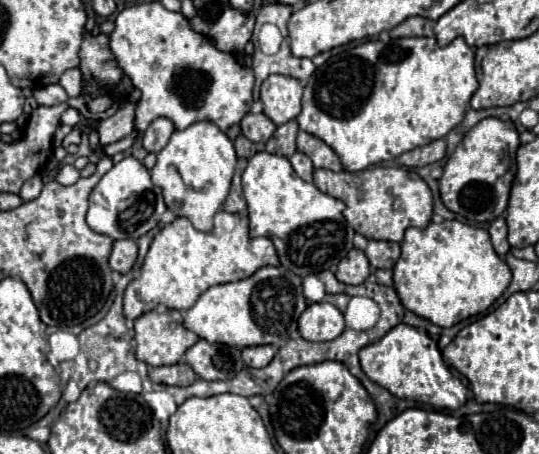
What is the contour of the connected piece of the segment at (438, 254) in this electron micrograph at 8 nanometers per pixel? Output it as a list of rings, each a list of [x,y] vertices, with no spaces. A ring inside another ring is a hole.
[[[445,220],[441,224],[431,222],[427,228],[409,228],[401,242],[401,256],[393,268],[393,286],[405,308],[437,326],[449,328],[459,320],[485,312],[509,286],[511,270],[503,258],[499,258],[491,246],[489,234],[483,228],[463,224],[459,220]]]

